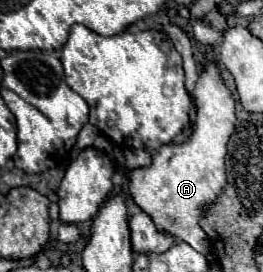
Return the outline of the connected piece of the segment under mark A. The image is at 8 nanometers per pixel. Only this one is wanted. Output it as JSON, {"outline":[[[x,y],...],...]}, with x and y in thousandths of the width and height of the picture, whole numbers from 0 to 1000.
{"outline":[[[779,228],[772,235],[772,265],[757,272],[757,294],[741,309],[734,331],[734,390],[741,390],[741,456],[711,507],[711,522],[688,529],[627,529],[612,537],[589,566],[582,566],[582,603],[559,618],[483,618],[483,647],[490,647],[490,706],[506,721],[506,735],[521,743],[521,757],[559,779],[589,831],[612,853],[650,853],[665,875],[711,890],[719,904],[734,904],[749,926],[795,941],[795,882],[787,860],[757,838],[757,801],[772,794],[772,750],[795,750],[825,728],[825,713],[840,706],[848,676],[856,676],[856,574],[863,574],[863,522],[878,485],[894,485],[894,368],[871,338],[871,324],[848,309],[840,272],[825,257],[825,235]]]}

